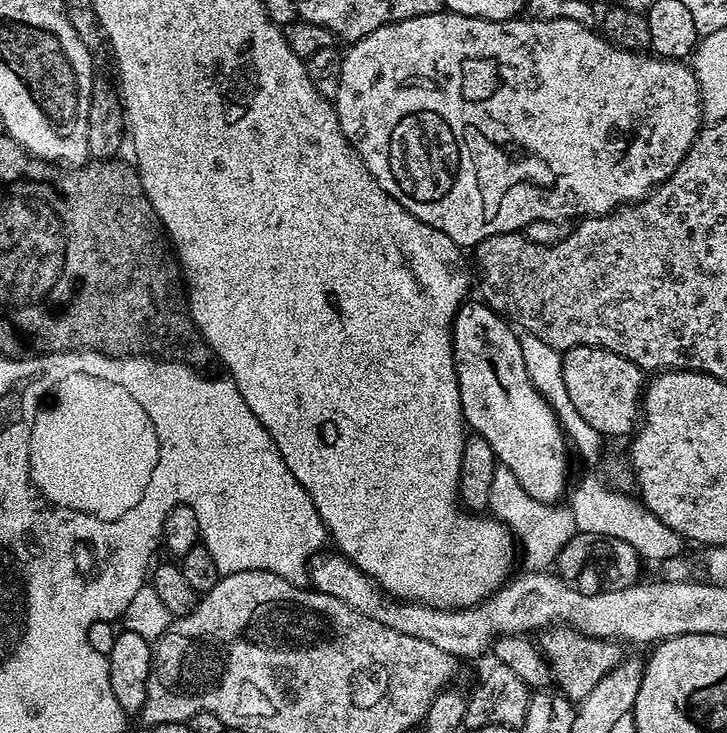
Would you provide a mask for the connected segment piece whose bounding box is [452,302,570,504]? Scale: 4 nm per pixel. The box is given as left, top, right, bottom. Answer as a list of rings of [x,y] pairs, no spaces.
[[[465,302],[461,304],[456,320],[452,324],[452,357],[454,358],[454,366],[456,367],[456,377],[458,378],[458,394],[462,402],[462,410],[464,411],[465,425],[473,433],[486,438],[486,442],[490,444],[497,461],[501,465],[509,468],[514,477],[522,484],[522,490],[526,490],[532,498],[536,498],[540,502],[555,504],[561,498],[560,495],[567,493],[570,488],[570,479],[568,480],[568,456],[570,460],[570,445],[565,437],[564,429],[560,427],[558,418],[554,414],[554,410],[542,398],[542,394],[538,394],[538,390],[534,390],[534,382],[530,382],[530,374],[526,374],[526,361],[522,358],[522,346],[520,345],[520,336],[517,329],[513,327],[509,321],[505,320],[500,313],[495,312],[493,308],[488,307],[483,302],[471,304]]]

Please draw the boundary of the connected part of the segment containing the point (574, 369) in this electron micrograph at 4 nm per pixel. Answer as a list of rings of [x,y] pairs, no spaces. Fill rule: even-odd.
[[[580,344],[563,353],[562,379],[570,402],[578,414],[598,430],[601,437],[624,436],[637,427],[642,412],[642,393],[646,383],[645,369],[605,348],[591,348]]]

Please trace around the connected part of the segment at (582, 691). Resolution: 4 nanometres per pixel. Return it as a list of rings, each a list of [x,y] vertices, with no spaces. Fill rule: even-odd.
[[[567,626],[543,629],[539,636],[540,651],[548,660],[555,687],[573,702],[587,698],[590,690],[594,690],[594,686],[598,686],[598,682],[602,682],[602,678],[606,678],[606,674],[610,674],[612,667],[622,659],[621,645],[617,641],[599,640]]]

